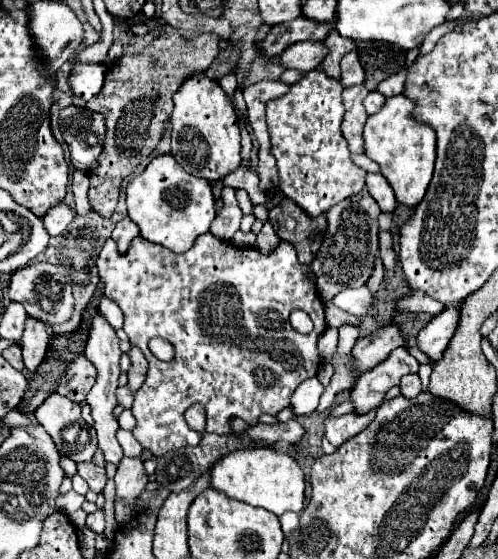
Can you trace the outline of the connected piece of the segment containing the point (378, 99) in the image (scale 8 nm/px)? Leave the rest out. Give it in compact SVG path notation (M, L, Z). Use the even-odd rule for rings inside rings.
M370 91L370 93L368 93L368 97L364 99L364 107L366 107L368 115L376 113L376 111L384 105L384 101L386 101L386 97L384 97L380 91Z

